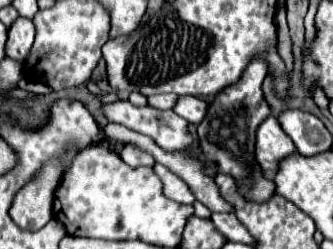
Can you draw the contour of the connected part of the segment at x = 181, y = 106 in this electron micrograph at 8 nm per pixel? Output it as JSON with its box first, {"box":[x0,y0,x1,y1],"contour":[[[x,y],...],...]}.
{"box":[172,96,208,124],"contour":[[[182,96],[182,98],[176,100],[172,110],[178,116],[182,116],[184,120],[188,120],[192,124],[200,124],[204,114],[206,114],[206,108],[208,108],[208,104],[204,100],[200,100],[200,98],[196,98],[196,96]]]}

